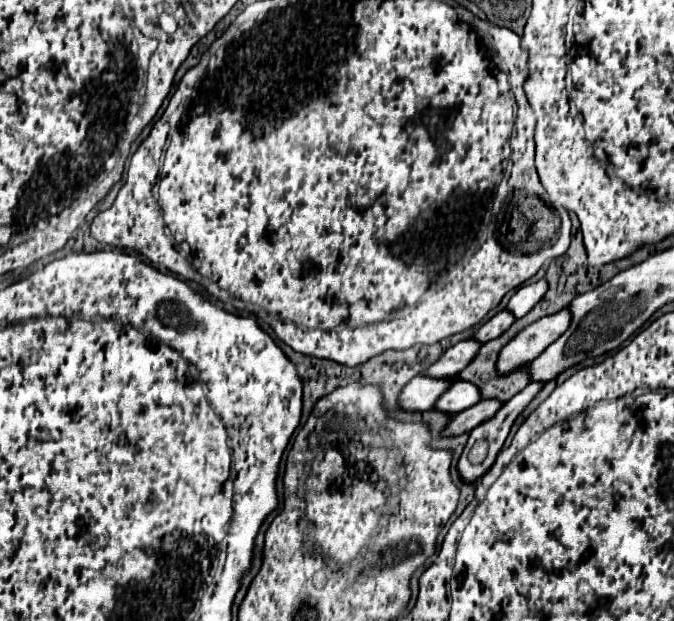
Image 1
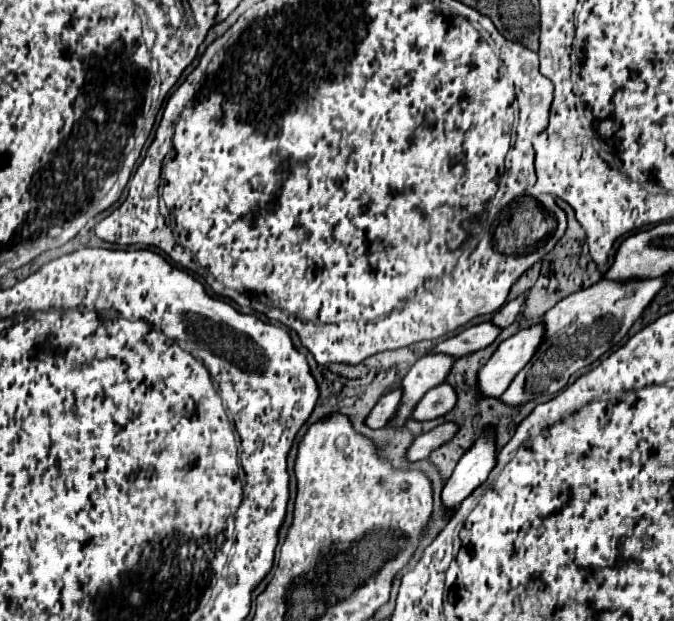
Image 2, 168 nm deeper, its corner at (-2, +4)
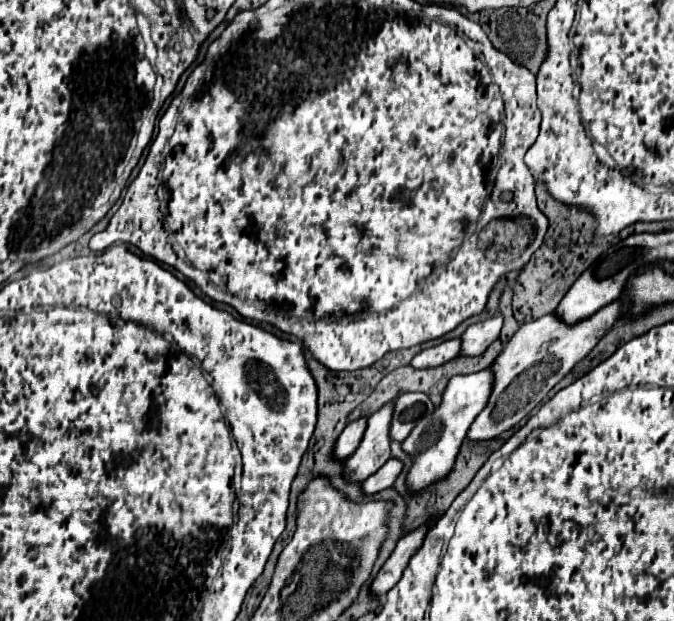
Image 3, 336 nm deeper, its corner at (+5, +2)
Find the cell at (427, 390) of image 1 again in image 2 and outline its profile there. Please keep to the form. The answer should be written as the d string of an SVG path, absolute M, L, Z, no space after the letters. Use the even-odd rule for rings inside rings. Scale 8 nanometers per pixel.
M401 386L395 388L395 390L391 390L391 392L387 392L387 394L377 402L377 406L371 410L371 414L369 414L369 418L367 418L367 424L369 424L371 428L381 428L381 426L385 426L385 424L395 416L395 412L399 410L401 400L403 400L403 388L401 388Z

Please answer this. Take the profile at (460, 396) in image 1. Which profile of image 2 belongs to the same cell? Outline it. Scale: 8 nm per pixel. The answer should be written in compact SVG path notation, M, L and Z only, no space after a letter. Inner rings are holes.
M447 382L431 388L415 406L413 418L415 420L433 420L439 416L445 416L455 406L455 388L451 388Z

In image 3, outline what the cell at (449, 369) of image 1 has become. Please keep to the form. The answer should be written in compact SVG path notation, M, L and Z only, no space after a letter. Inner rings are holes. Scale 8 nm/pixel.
M392 402L380 408L366 420L366 432L362 436L356 452L344 462L344 476L356 472L356 482L364 482L370 474L374 474L380 466L384 466L390 458L390 438L388 428L392 420Z

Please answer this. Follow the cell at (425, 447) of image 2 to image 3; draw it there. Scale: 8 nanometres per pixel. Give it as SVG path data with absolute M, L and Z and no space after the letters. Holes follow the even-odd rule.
M390 458L378 472L374 472L372 476L368 476L362 482L362 492L364 494L376 494L376 492L390 488L394 484L396 476L400 474L400 470L402 470L402 462L396 458Z

